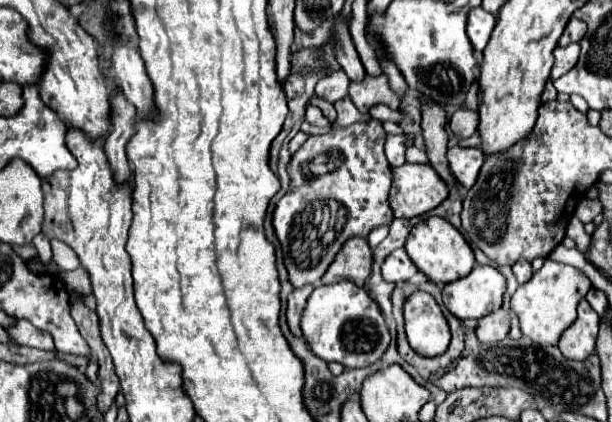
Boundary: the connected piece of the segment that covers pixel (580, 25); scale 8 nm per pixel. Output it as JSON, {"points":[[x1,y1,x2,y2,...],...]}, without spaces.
{"points":[[572,18,566,24,566,30,564,30,558,46,568,46,572,42,580,42,584,38,584,34,586,34,586,24,582,20,578,20,578,18]]}

